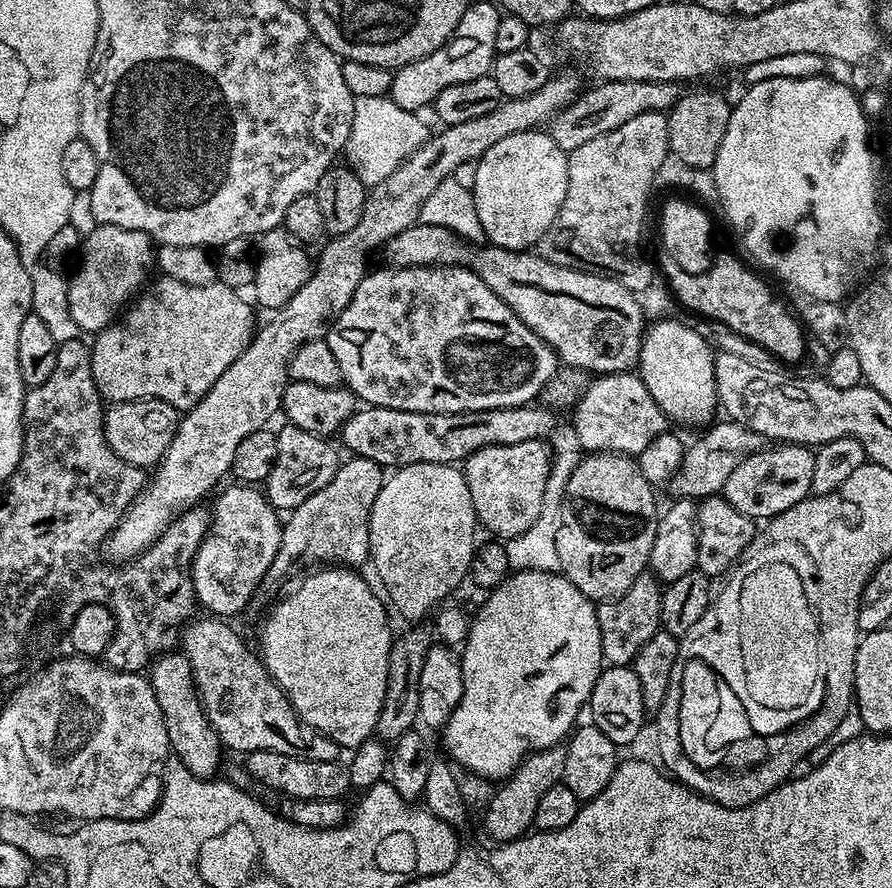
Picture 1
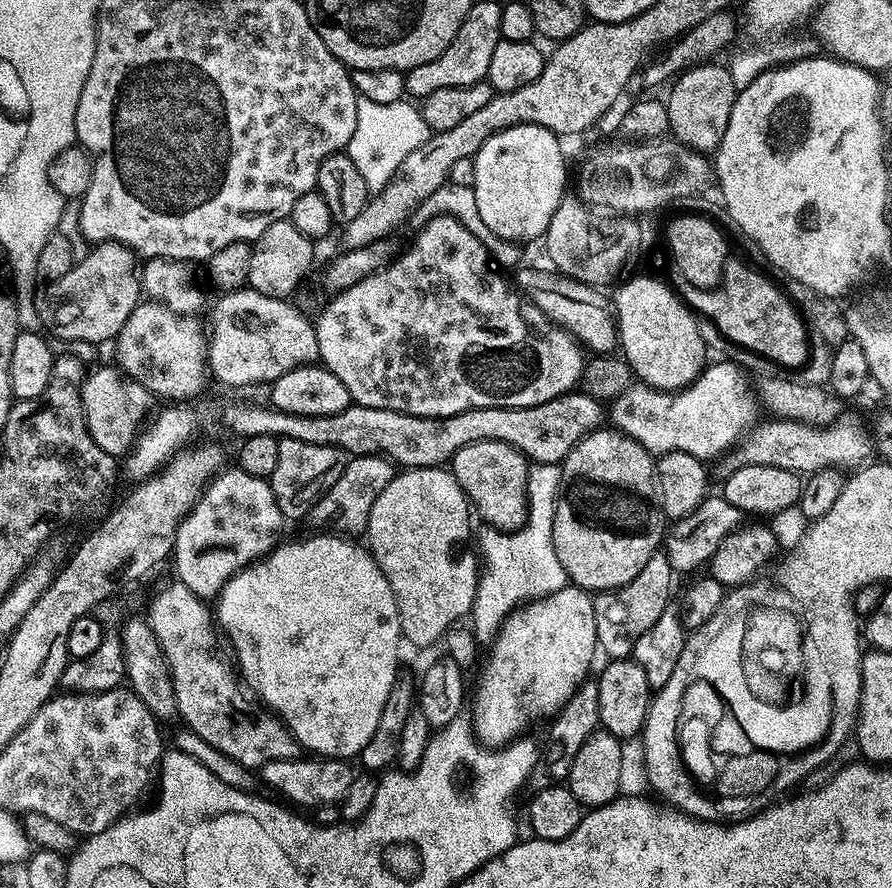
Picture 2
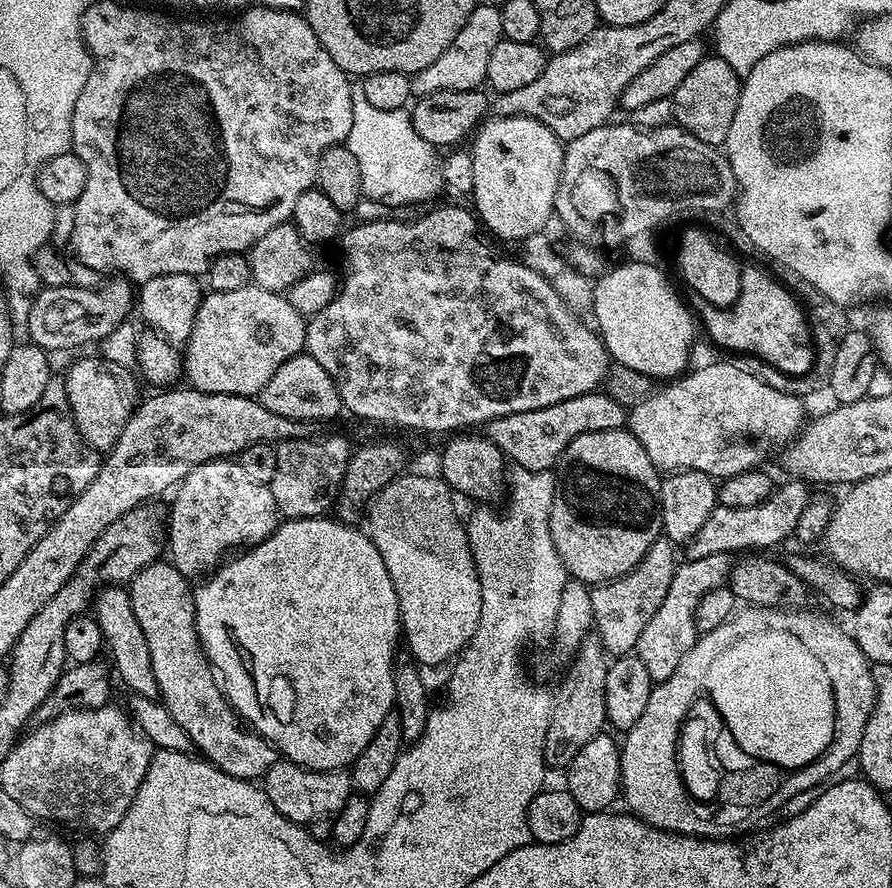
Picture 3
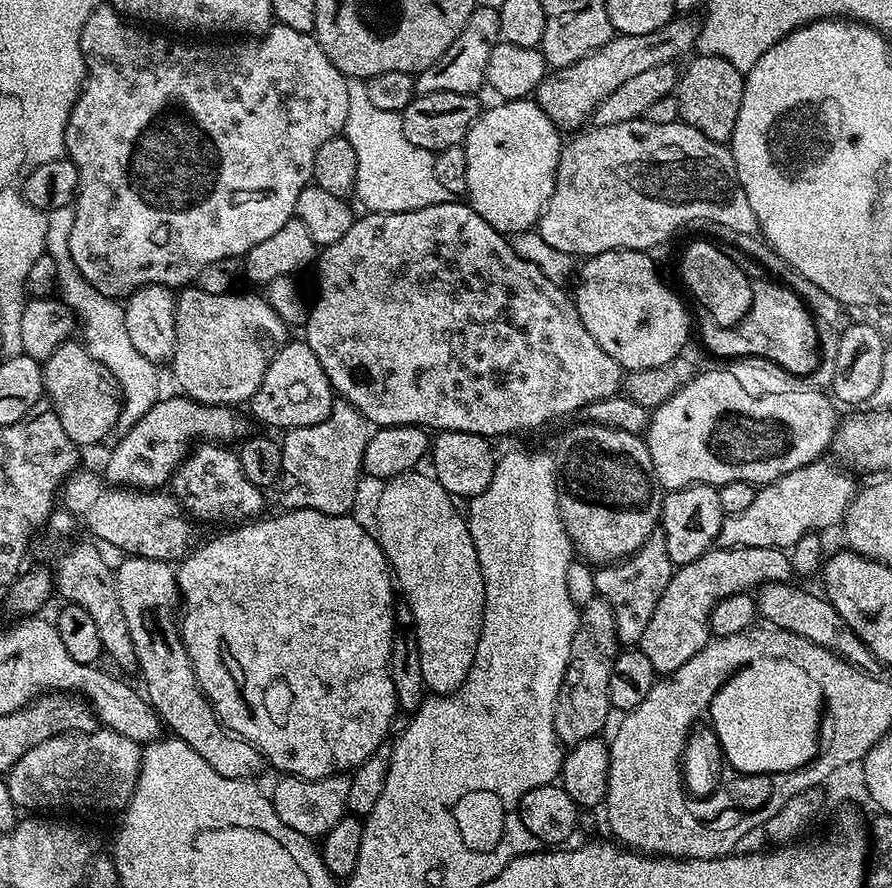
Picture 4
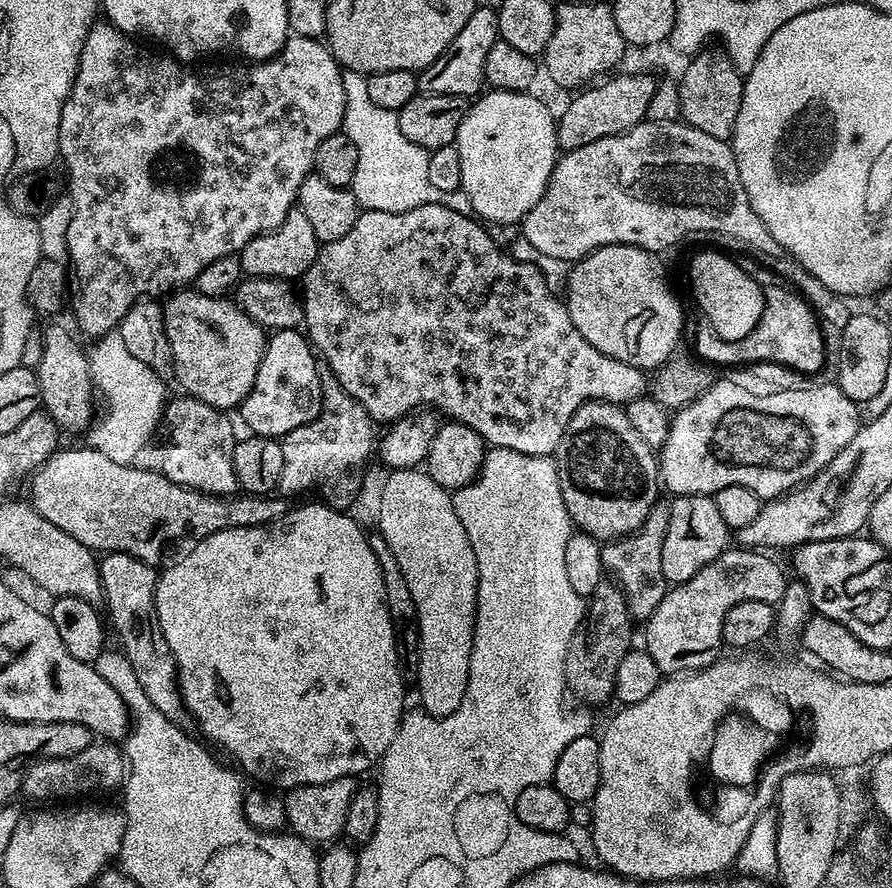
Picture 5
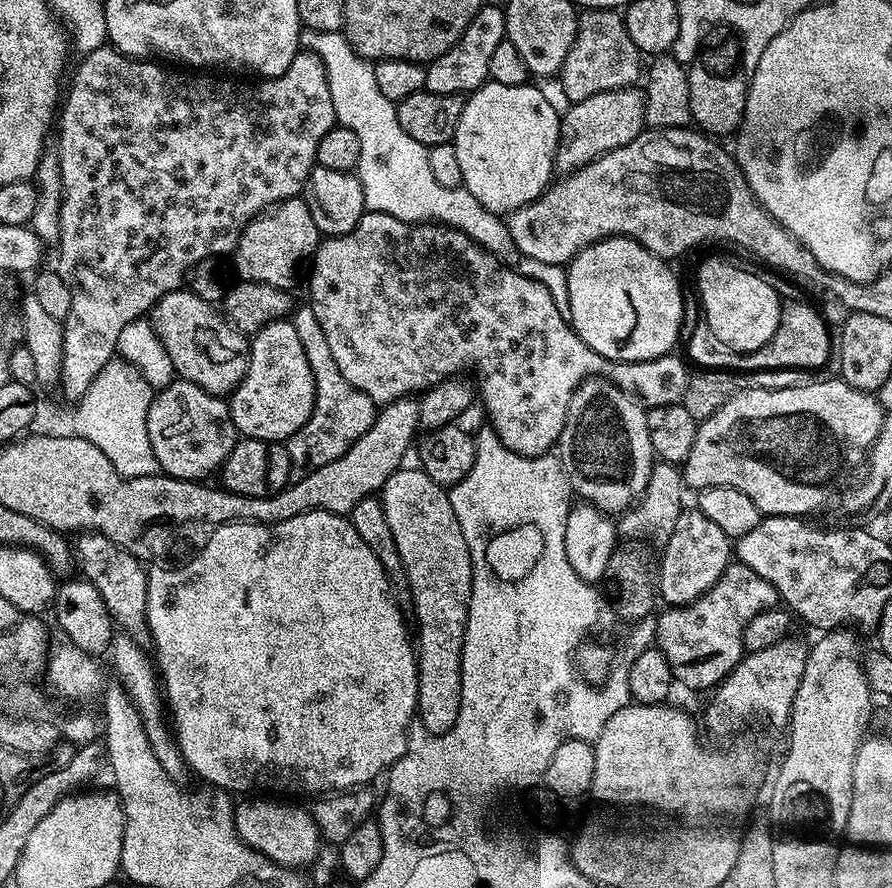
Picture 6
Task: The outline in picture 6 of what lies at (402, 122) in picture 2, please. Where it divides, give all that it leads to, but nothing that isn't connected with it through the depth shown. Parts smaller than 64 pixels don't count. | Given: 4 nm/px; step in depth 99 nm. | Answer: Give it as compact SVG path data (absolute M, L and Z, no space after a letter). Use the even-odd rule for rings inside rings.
M301 31L300 43L324 64L336 124L354 130L362 142L358 175L362 182L364 207L370 212L390 214L407 224L446 224L469 236L481 248L496 254L506 244L506 224L497 213L486 210L467 188L447 188L434 182L428 148L414 142L398 122L395 110L368 112L369 92L375 89L372 64L352 49L343 31Z

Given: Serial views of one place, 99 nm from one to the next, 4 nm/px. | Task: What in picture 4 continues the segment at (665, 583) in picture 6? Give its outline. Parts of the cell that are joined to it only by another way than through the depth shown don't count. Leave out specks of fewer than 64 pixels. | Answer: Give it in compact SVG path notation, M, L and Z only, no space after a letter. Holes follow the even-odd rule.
M691 484L685 488L673 488L663 497L660 524L666 534L666 550L673 565L689 564L716 544L716 536L725 518L720 501L720 489L714 484Z

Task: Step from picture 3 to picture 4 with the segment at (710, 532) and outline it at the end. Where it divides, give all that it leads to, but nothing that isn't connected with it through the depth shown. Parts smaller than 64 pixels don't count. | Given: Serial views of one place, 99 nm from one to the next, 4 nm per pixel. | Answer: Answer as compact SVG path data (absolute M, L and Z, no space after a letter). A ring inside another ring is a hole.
M824 463L807 464L798 470L790 470L790 474L763 485L757 491L754 502L746 506L746 510L725 515L720 533L716 536L716 544L721 548L788 550L808 532L832 528L835 524L837 527L848 515L848 507L856 498L858 484L835 463Z

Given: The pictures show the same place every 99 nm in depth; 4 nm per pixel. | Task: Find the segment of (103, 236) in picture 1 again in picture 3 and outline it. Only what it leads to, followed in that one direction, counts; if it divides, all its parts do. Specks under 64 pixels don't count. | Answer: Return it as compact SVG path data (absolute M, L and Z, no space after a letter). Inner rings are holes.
M112 278L109 284L101 283L99 287L78 288L71 283L61 288L41 287L35 298L35 303L30 306L29 334L31 343L37 344L49 354L64 352L67 348L80 348L83 344L102 342L119 324L129 319L128 311L134 308L134 288L129 281L123 278Z

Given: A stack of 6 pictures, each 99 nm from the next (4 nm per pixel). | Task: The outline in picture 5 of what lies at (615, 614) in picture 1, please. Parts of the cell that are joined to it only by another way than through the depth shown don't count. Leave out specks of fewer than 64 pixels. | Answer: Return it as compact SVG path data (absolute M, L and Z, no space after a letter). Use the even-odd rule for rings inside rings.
M657 502L646 514L646 522L631 536L621 536L618 540L609 540L601 547L604 571L619 586L626 598L628 613L633 621L643 622L658 610L658 602L667 594L670 587L668 579L662 574L662 546L666 542L666 530L670 526L668 504Z

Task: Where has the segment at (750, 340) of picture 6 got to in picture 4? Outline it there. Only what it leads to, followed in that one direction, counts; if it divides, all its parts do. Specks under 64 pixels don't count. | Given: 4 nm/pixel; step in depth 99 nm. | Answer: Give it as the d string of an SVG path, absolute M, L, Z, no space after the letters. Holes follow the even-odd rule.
M692 240L680 256L680 276L692 296L722 326L729 328L737 324L750 310L752 305L753 281L723 252L708 240Z

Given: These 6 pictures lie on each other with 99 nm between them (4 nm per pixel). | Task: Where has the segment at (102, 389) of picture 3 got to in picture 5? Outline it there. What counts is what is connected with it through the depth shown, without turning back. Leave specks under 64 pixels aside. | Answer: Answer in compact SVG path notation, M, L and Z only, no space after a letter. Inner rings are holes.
M48 328L42 332L42 343L44 353L34 371L40 383L40 403L43 411L47 412L65 433L83 433L94 419L94 385L85 349L83 352L79 342L60 328Z

